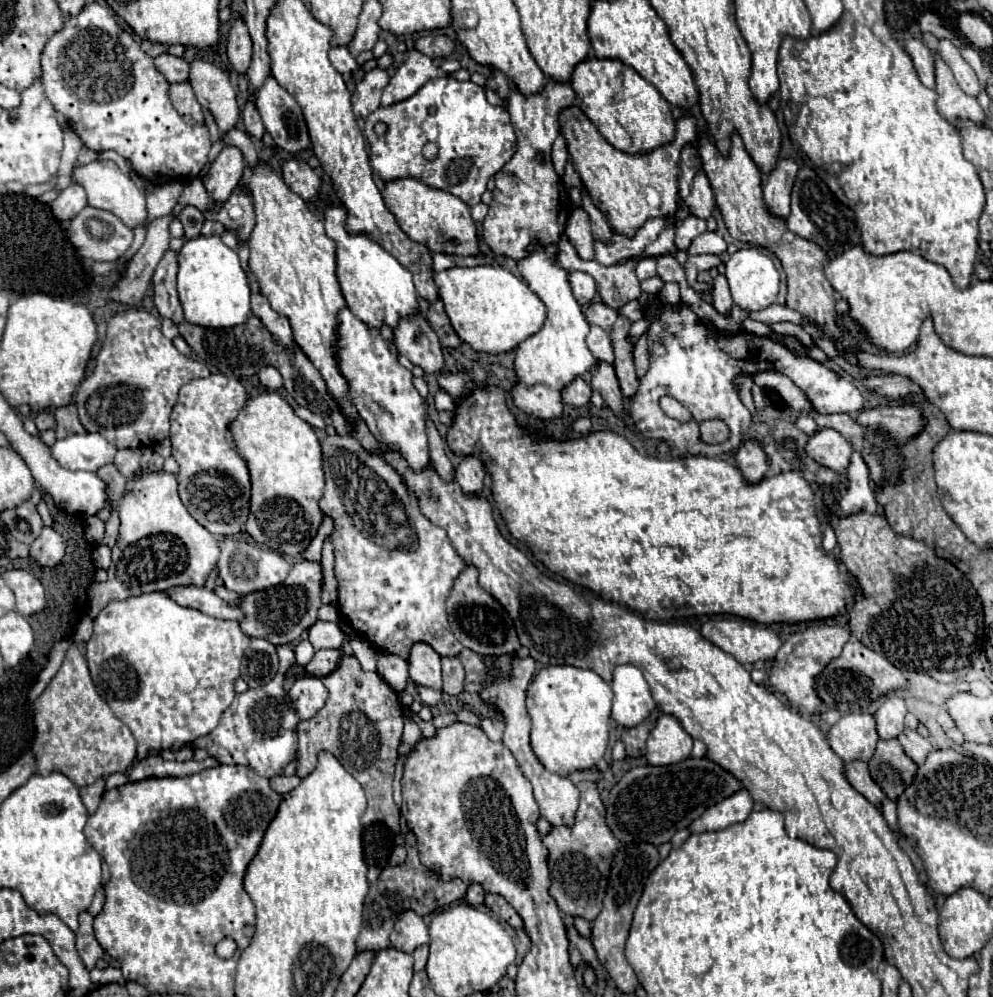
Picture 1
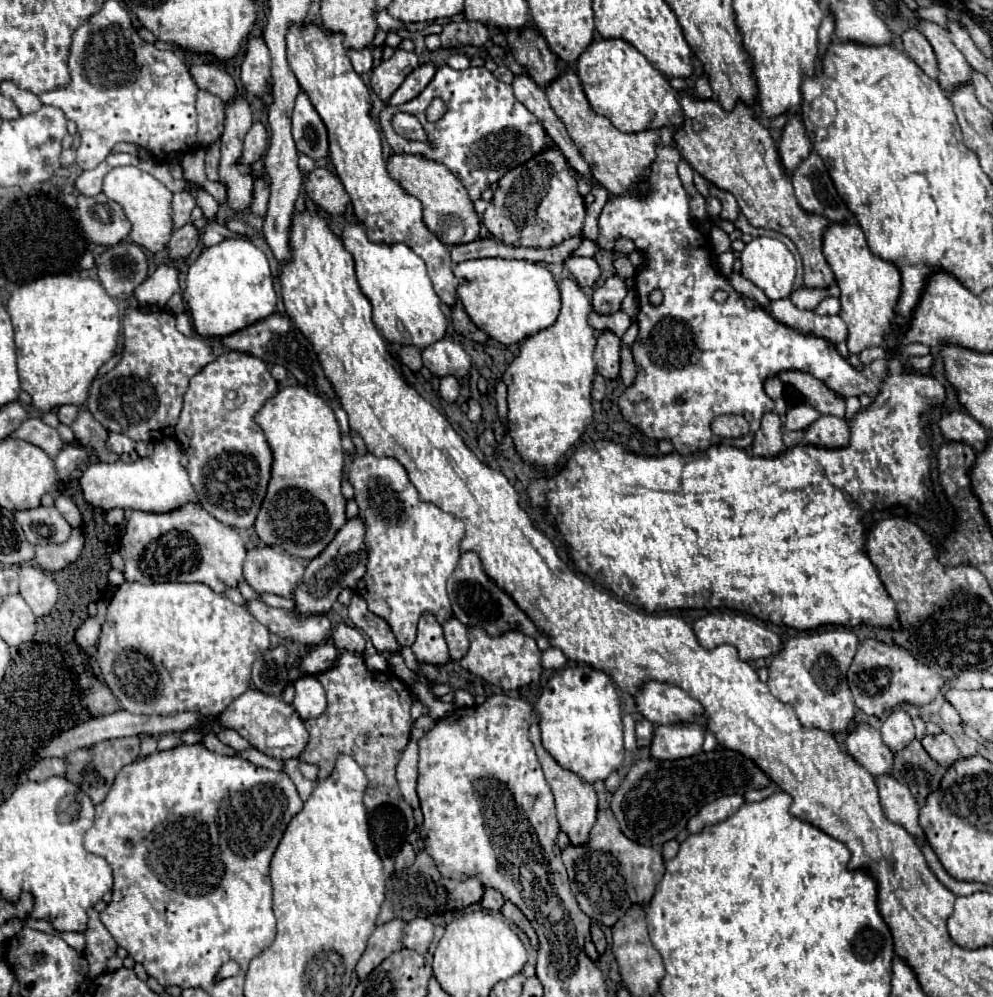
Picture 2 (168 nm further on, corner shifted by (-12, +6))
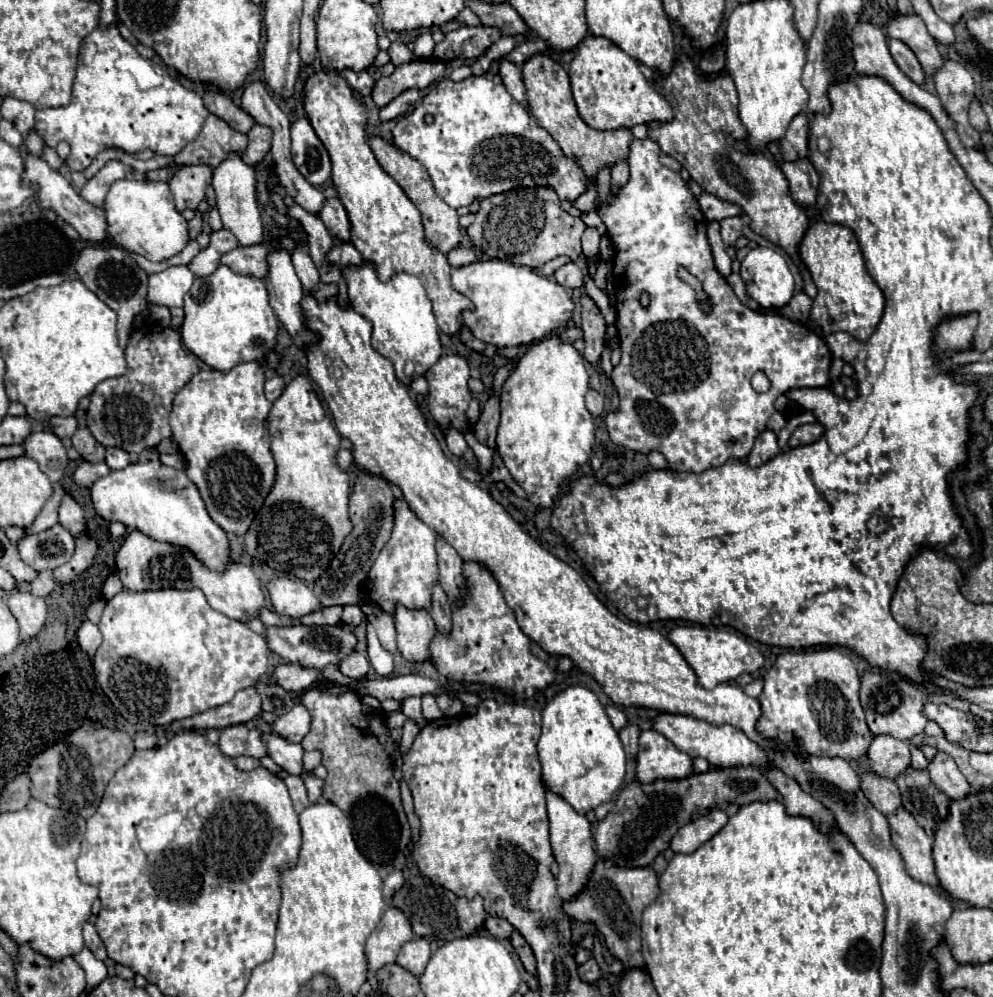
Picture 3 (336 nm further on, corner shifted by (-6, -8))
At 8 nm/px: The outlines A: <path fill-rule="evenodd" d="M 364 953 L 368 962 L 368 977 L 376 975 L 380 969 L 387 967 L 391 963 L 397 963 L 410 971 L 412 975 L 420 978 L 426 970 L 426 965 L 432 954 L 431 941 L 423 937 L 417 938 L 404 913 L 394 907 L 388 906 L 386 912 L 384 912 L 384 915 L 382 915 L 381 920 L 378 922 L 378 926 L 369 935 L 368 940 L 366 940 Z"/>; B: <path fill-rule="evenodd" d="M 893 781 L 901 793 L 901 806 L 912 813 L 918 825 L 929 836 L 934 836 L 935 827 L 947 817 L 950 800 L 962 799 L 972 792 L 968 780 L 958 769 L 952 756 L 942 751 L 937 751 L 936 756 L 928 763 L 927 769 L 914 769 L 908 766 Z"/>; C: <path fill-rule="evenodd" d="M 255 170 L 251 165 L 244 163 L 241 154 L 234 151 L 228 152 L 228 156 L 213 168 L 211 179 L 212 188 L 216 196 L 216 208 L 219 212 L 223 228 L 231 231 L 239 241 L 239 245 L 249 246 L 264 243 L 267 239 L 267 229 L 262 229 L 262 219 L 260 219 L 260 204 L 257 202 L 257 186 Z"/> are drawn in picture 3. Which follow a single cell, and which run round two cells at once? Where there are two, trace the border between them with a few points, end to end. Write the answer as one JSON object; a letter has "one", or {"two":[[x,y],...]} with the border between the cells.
{"A":{"two":[[415,937],[409,939],[399,949],[395,962]]},"B":{"two":[[927,769],[928,777],[951,799]]},"C":"one"}

